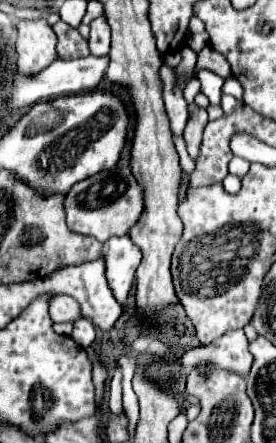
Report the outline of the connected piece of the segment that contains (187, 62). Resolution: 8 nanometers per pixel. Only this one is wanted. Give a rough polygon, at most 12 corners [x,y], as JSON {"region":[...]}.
{"region":[[188,46],[180,50],[182,62],[176,66],[180,76],[190,74],[196,64],[196,52]]}

